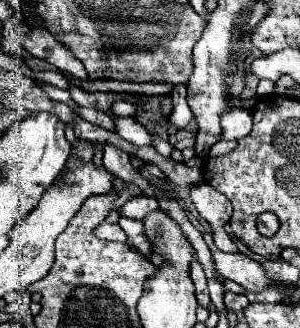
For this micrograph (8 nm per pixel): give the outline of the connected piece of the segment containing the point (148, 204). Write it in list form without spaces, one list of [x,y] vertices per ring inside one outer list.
[[[142,194],[142,196],[134,196],[132,200],[128,200],[120,208],[120,214],[128,216],[128,218],[134,218],[134,220],[144,220],[144,216],[148,212],[154,212],[154,210],[158,210],[158,200]]]

